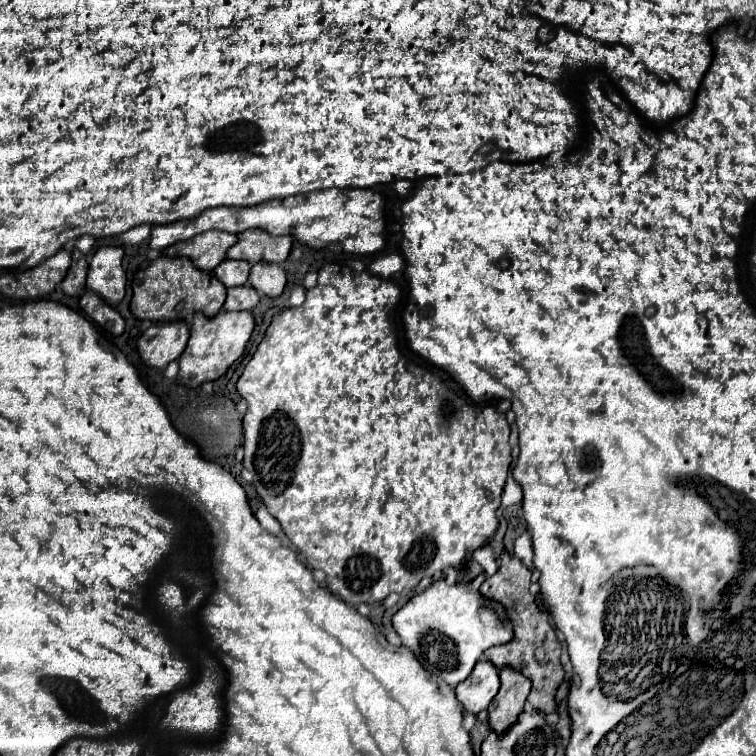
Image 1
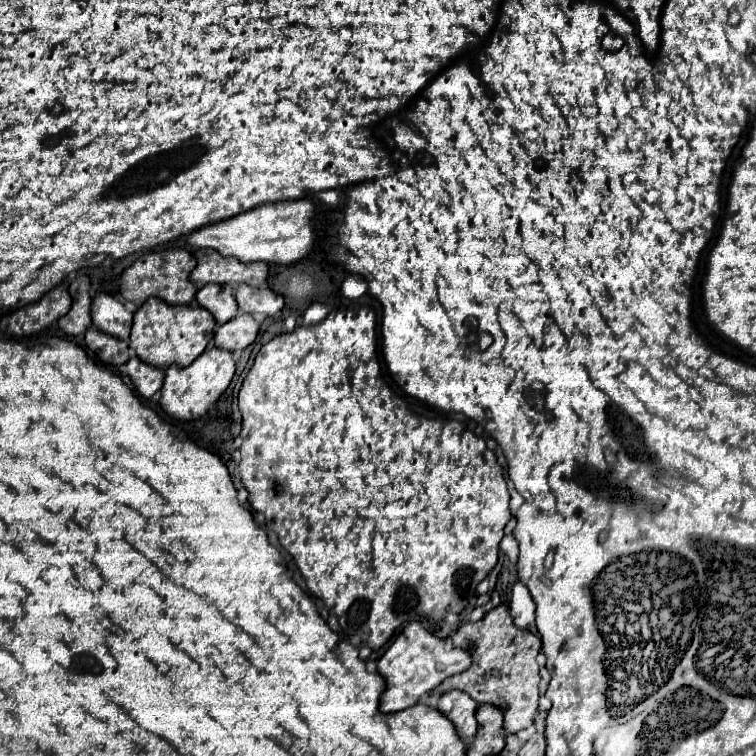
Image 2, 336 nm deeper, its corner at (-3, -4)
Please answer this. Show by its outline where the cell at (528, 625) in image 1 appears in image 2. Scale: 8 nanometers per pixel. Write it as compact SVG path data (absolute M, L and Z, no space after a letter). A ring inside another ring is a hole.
M500 604L496 606L494 610L486 612L482 620L478 622L464 622L456 628L456 634L452 636L452 642L454 646L462 646L466 648L468 644L468 650L472 652L472 666L466 670L466 672L460 672L460 674L454 674L452 678L444 680L440 686L438 686L438 692L448 692L452 688L456 690L464 690L466 694L470 694L478 704L494 704L498 706L500 710L504 710L504 732L508 734L516 734L518 730L524 730L528 726L534 724L534 716L538 714L538 686L540 686L540 666L536 662L538 654L540 654L540 648L542 648L542 642L528 630L522 630L514 624L512 616L510 616L510 610L506 604Z

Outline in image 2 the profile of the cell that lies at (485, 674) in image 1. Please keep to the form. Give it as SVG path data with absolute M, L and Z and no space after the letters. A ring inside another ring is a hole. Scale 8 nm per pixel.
M450 690L440 696L438 700L438 710L444 712L456 726L458 734L466 744L470 744L478 732L478 722L476 722L476 710L478 704L466 696L462 690Z

